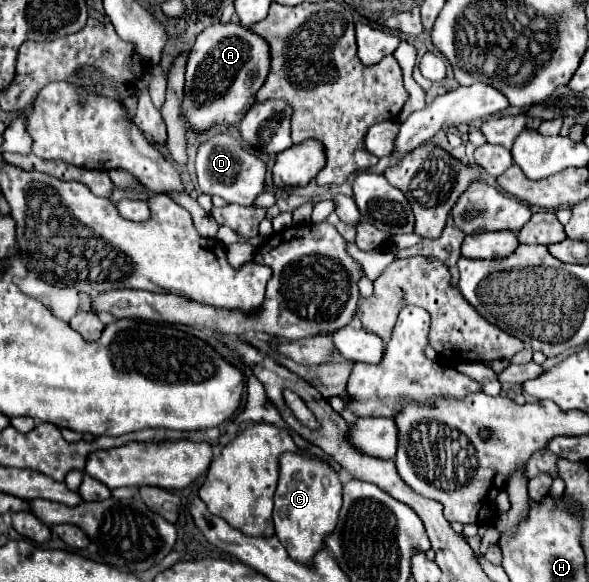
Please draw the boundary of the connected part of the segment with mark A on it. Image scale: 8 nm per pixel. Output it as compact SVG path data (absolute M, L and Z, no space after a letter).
M228 22L206 28L190 52L186 64L186 90L182 110L188 124L202 132L214 124L238 124L256 102L256 92L270 70L270 46L250 28Z

